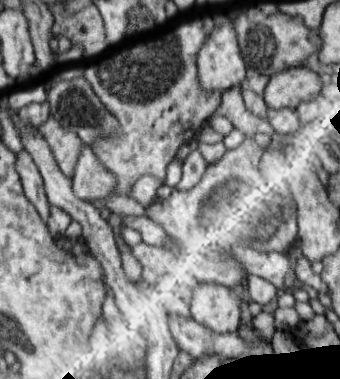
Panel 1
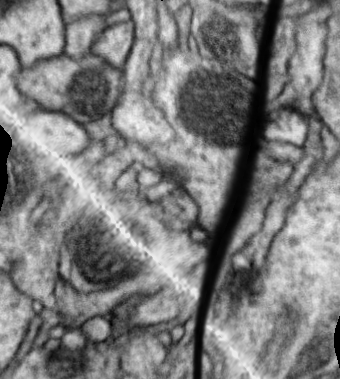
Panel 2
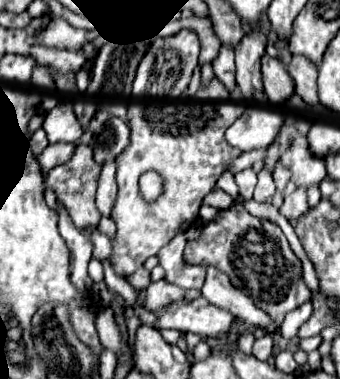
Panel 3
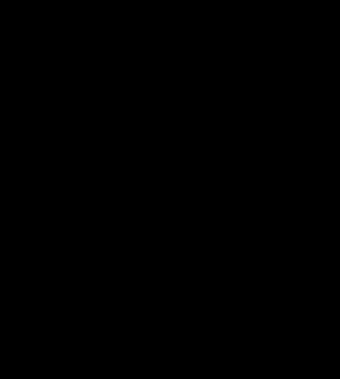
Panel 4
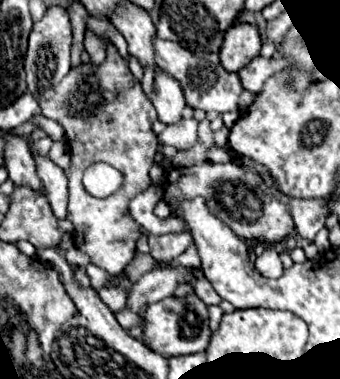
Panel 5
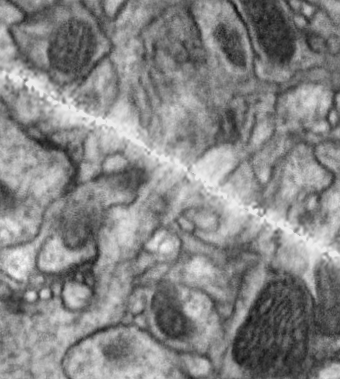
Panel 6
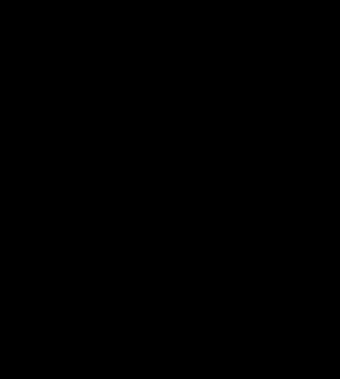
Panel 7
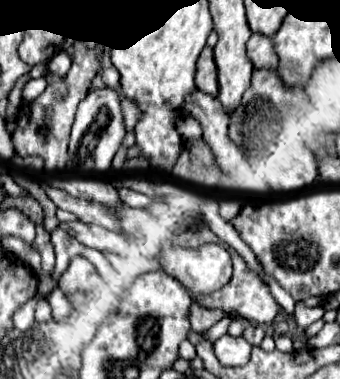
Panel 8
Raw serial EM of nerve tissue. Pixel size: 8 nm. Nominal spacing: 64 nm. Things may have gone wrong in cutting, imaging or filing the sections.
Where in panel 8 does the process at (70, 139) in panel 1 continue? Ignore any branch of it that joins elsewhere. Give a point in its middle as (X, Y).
(29, 205)

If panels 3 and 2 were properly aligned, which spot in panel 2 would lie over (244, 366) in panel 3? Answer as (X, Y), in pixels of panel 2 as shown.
(118, 349)

